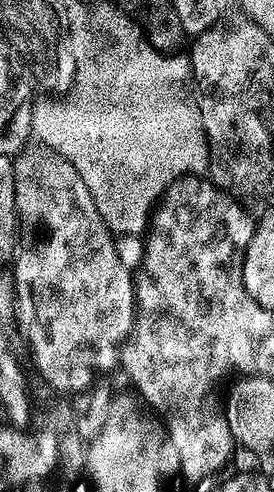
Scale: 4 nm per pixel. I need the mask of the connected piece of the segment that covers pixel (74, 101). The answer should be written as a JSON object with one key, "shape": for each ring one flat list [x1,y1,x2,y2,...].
{"shape":[[76,35,76,63,80,63,80,75,74,75,72,88,63,97,40,97,40,100,33,105,32,131,40,138,37,140,43,146,66,157,66,161,70,161,70,165,74,165,74,169,78,169,78,177,82,177,82,181,86,181,86,189,90,189,90,197,94,197,98,213,109,231,117,236,143,236,150,226,152,212,159,204,164,192,168,190,168,186,177,179,203,176,208,170,208,138,196,104,189,56,184,53,159,51,152,47,147,35]]}

